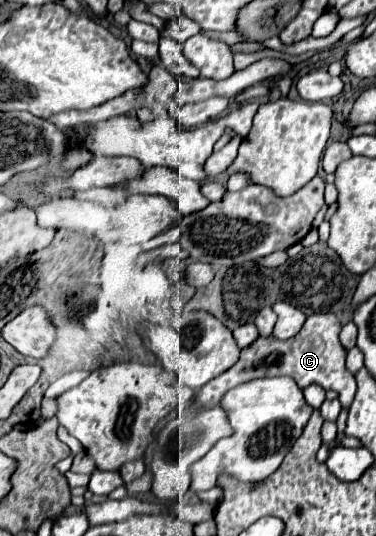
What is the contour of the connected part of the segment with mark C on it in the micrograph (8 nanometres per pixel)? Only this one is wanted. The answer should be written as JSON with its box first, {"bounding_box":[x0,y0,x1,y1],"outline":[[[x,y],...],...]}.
{"bounding_box":[185,313,357,415],"outline":[[[313,313],[307,317],[303,329],[293,339],[273,339],[269,337],[257,337],[249,347],[241,349],[239,361],[223,371],[219,377],[211,379],[207,385],[203,385],[191,399],[191,403],[185,407],[187,415],[197,415],[197,411],[205,411],[205,407],[213,407],[213,403],[219,403],[219,399],[233,387],[257,379],[257,377],[277,377],[277,375],[289,375],[295,379],[295,383],[303,389],[307,385],[321,385],[323,389],[333,389],[339,393],[339,401],[344,408],[349,409],[353,403],[353,395],[357,393],[355,377],[345,367],[345,347],[339,341],[341,323],[333,313]]]}

